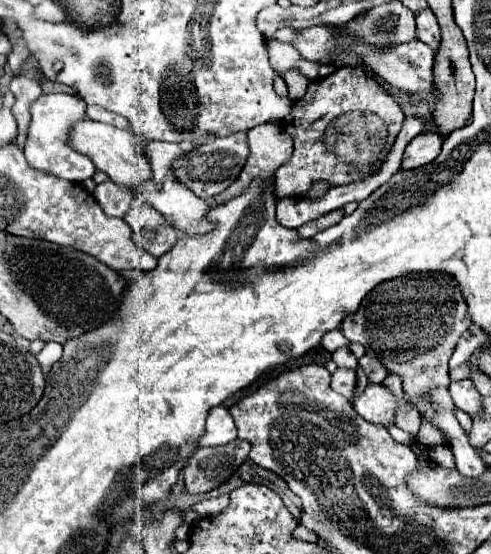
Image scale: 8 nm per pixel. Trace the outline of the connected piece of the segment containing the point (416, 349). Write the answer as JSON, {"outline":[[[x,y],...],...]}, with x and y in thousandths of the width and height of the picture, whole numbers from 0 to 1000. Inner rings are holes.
{"outline":[[[872,491],[864,498],[815,498],[807,505],[786,505],[774,520],[762,520],[745,538],[741,549],[725,560],[725,570],[709,570],[697,585],[697,599],[713,617],[729,617],[745,628],[745,639],[766,643],[790,671],[815,675],[823,690],[823,704],[843,718],[855,718],[864,708],[888,697],[912,697],[912,650],[925,635],[933,610],[961,578],[953,578],[953,549],[937,527],[937,516],[921,498],[904,498],[900,491]]]}

